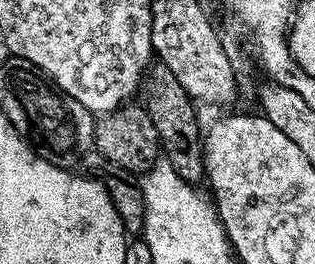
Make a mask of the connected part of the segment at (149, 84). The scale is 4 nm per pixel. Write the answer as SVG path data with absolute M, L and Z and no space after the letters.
M159 60L154 61L146 70L143 79L143 105L155 124L155 132L161 138L163 156L185 182L201 184L206 181L205 176L205 144L203 141L203 126L197 119L198 107L189 93L175 80L171 68Z

